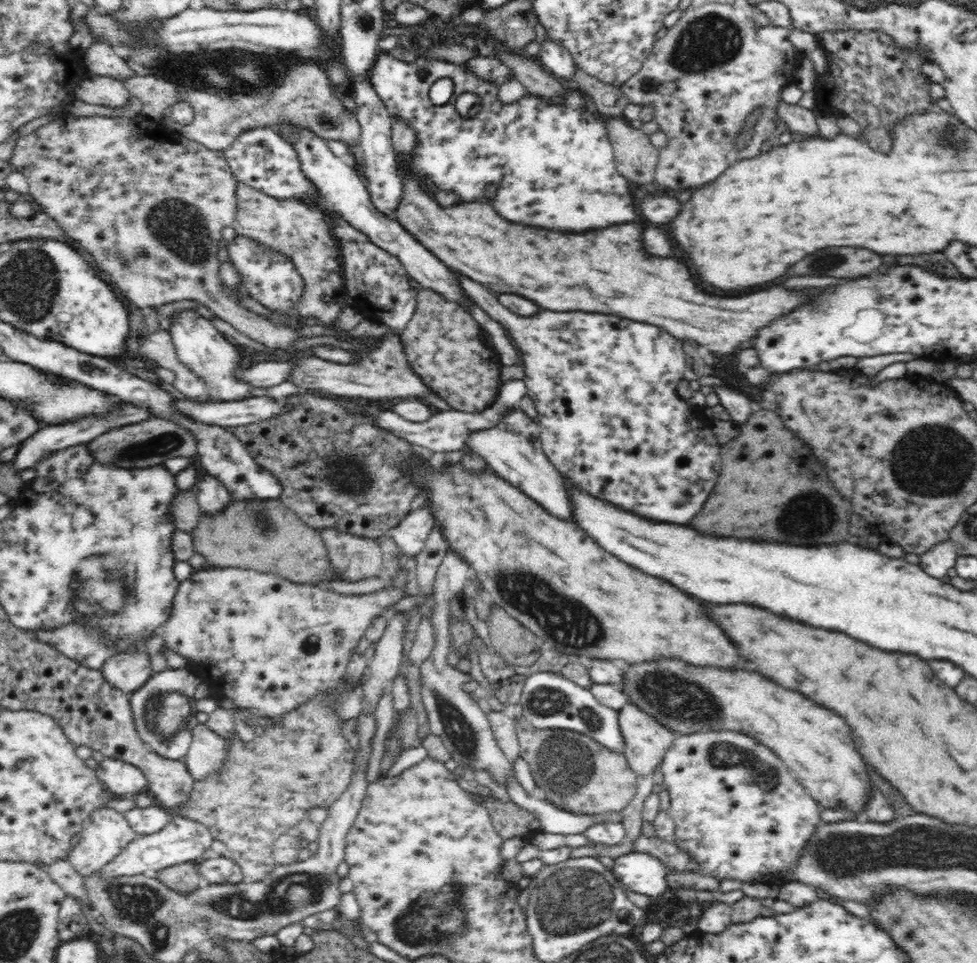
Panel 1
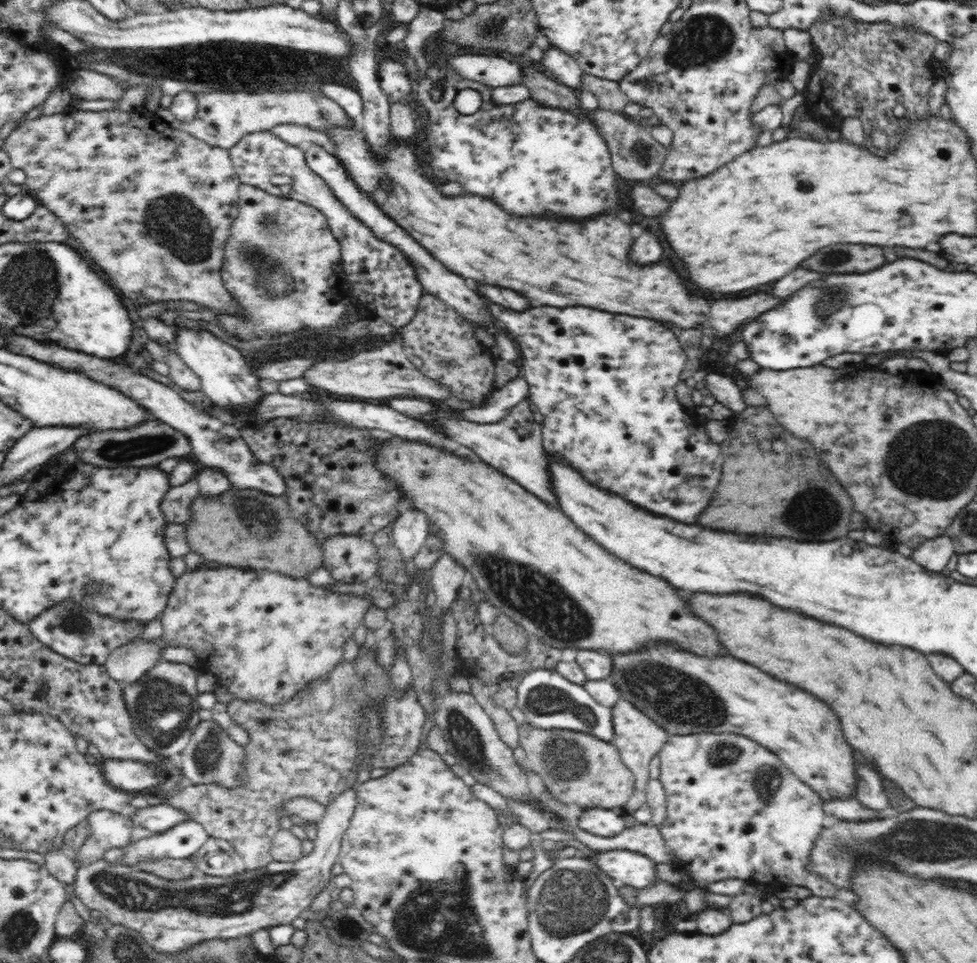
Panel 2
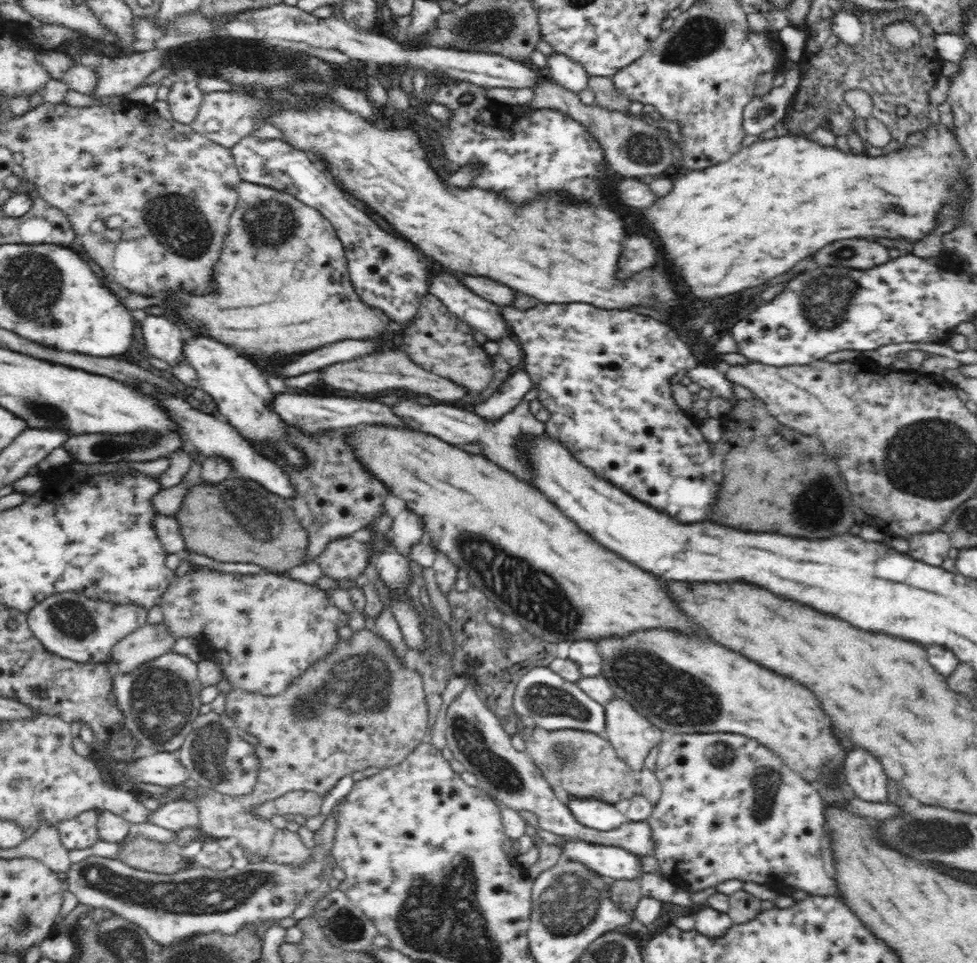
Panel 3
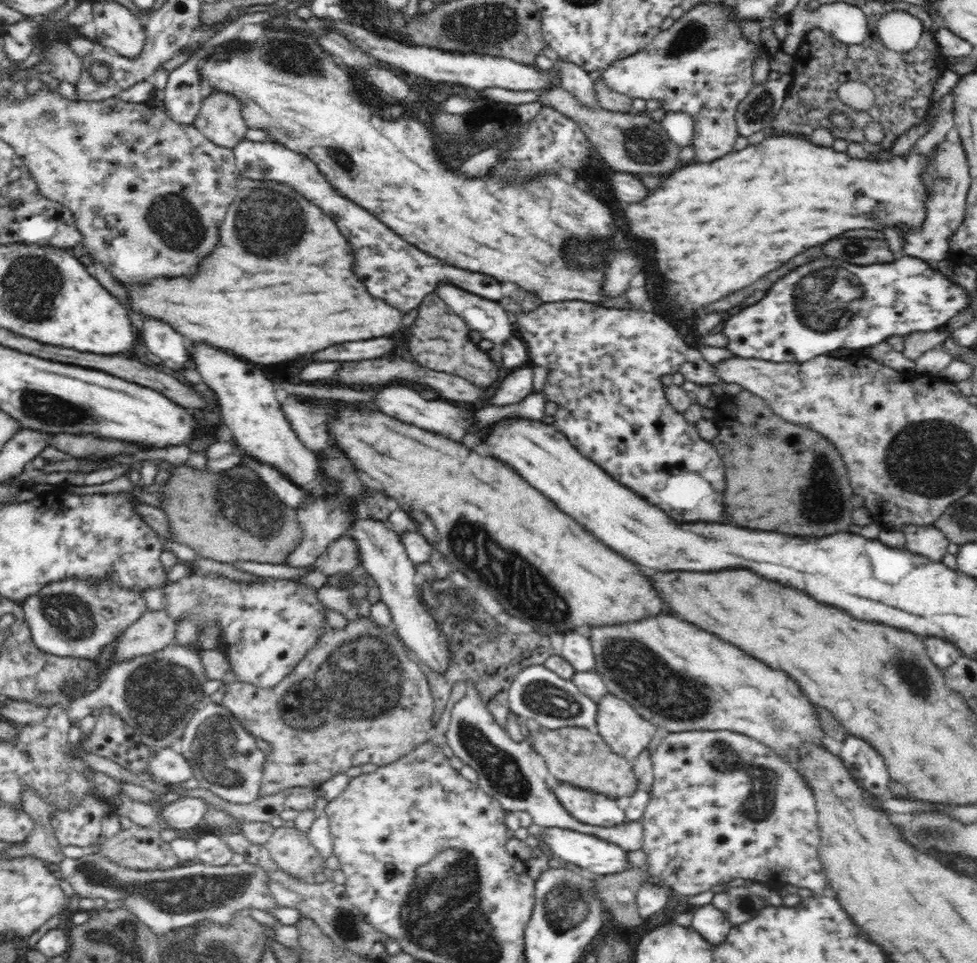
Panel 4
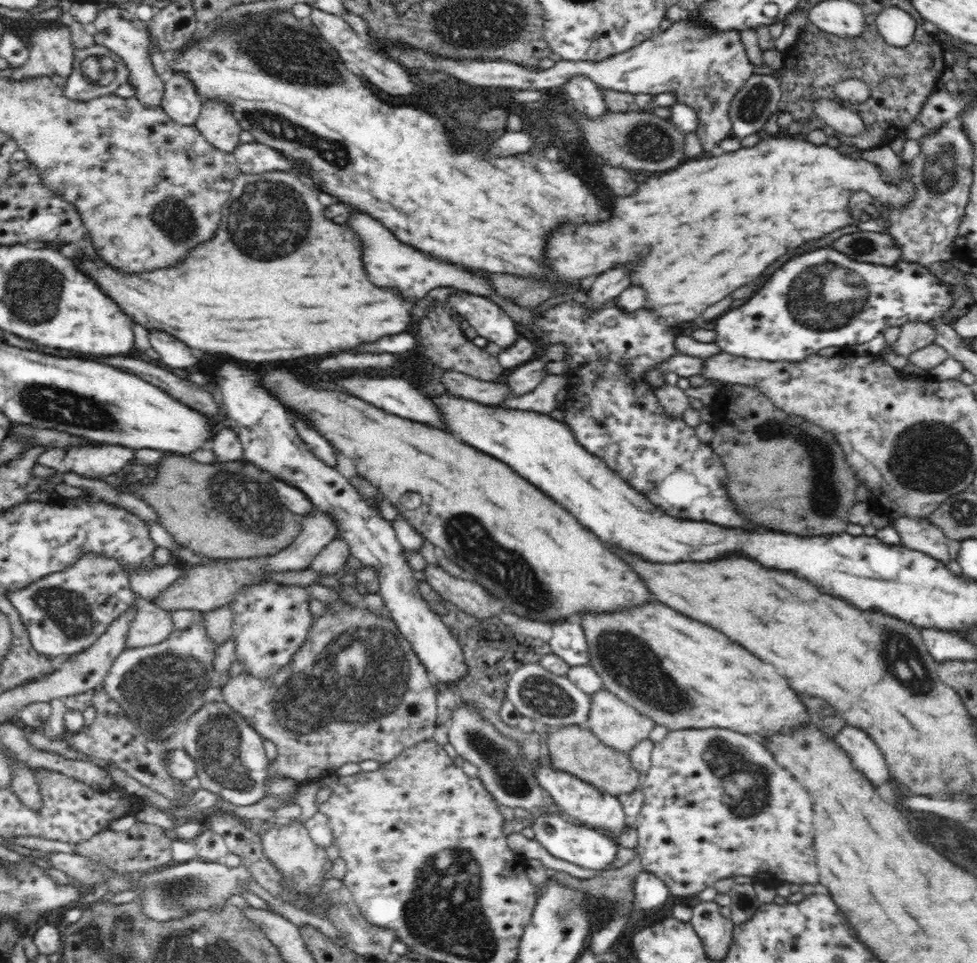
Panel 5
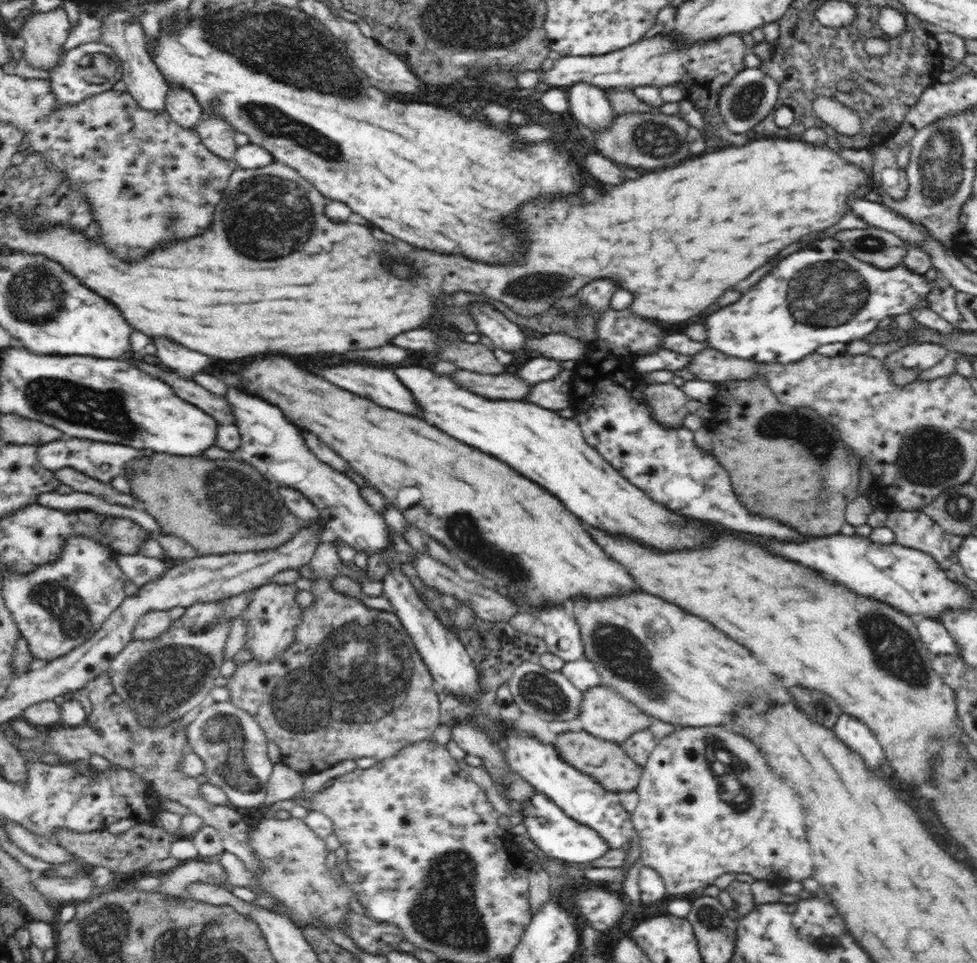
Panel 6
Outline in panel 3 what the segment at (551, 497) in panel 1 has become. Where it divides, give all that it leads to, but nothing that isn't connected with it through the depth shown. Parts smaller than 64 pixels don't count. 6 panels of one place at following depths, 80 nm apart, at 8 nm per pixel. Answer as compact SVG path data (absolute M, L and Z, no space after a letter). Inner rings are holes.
M532 386L530 392L515 406L508 414L504 414L500 420L484 421L477 414L466 410L458 410L454 406L420 406L414 400L404 400L400 404L396 404L392 410L404 418L406 422L410 422L410 426L434 434L450 444L472 444L477 442L482 448L482 455L492 461L494 464L501 466L504 470L515 474L524 482L531 484L532 471L526 465L526 461L518 455L518 447L516 447L516 440L520 434L525 434L529 438L536 438L538 434L545 432L545 423L536 419L530 412L530 401L536 399L538 396L537 388Z

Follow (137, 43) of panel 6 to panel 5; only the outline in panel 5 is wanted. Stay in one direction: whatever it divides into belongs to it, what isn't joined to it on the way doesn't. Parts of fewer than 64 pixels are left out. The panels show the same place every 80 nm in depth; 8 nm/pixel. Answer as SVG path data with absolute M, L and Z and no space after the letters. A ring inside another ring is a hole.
M108 4L97 12L93 23L95 44L106 46L124 60L124 66L129 72L129 84L135 88L135 98L145 108L161 108L165 78L158 76L152 67L148 54L149 34L145 22L129 14L126 6Z

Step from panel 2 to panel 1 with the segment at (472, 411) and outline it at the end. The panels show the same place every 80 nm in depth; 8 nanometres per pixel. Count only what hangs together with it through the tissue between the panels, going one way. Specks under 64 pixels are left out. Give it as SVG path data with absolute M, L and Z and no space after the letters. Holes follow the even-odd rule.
M523 379L507 380L505 383L501 383L498 390L498 396L496 400L484 408L482 412L462 412L461 410L448 410L440 411L432 415L426 422L418 424L418 422L408 422L405 418L402 418L399 414L396 414L390 408L368 408L367 412L370 415L370 419L380 425L380 427L392 431L392 433L398 435L398 437L411 442L412 444L419 444L424 448L429 448L433 452L454 452L454 450L460 450L460 448L466 447L466 440L472 432L478 432L478 430L488 430L490 427L496 426L503 418L503 412L510 407L518 406L520 400L527 394L527 386Z

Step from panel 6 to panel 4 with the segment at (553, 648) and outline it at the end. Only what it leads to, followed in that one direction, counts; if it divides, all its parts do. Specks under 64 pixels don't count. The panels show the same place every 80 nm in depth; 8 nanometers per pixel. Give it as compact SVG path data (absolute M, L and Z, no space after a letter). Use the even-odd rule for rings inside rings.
M577 629L564 636L561 656L578 672L596 671L596 657L586 631Z

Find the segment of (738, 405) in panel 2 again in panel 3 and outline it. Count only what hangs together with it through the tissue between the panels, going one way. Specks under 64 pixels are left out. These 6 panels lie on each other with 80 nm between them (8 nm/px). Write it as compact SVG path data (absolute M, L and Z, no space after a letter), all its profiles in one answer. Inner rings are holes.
M696 365L693 369L684 370L685 375L689 376L692 382L697 382L702 388L708 388L712 396L725 398L734 405L737 402L734 395L733 382L726 377L725 373L720 372L714 366Z

